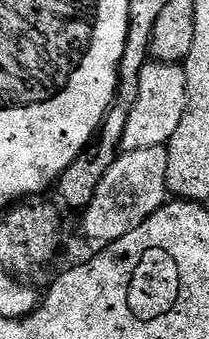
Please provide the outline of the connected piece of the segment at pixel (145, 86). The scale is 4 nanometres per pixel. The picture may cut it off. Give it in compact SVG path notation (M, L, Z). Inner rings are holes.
M148 60L145 68L141 68L141 84L137 92L137 104L131 106L129 124L125 126L122 149L166 147L171 141L173 132L177 132L177 124L181 124L181 116L185 116L187 103L187 81L182 65L174 62L156 62Z

